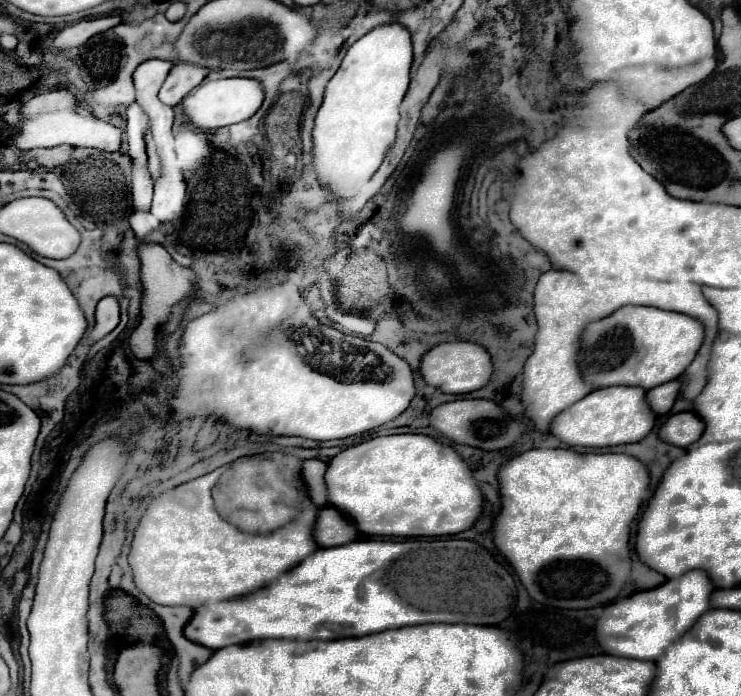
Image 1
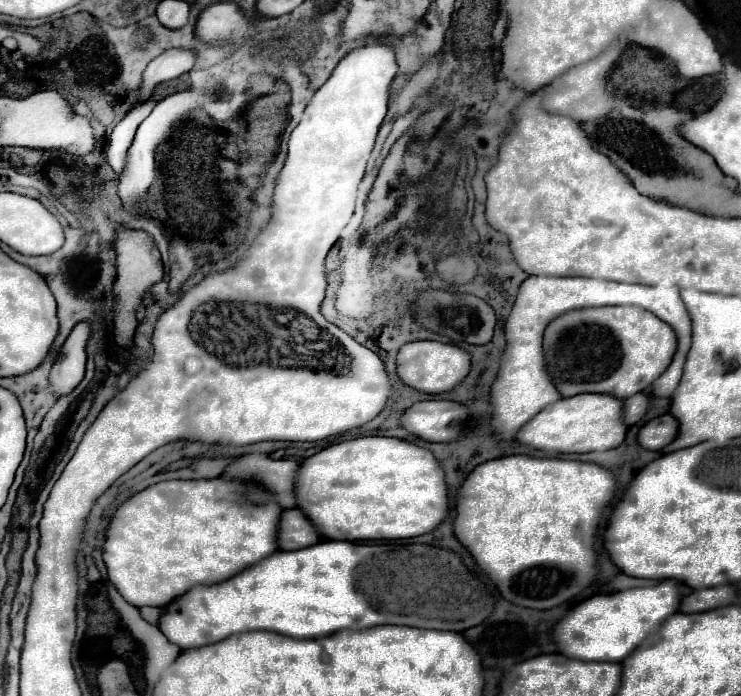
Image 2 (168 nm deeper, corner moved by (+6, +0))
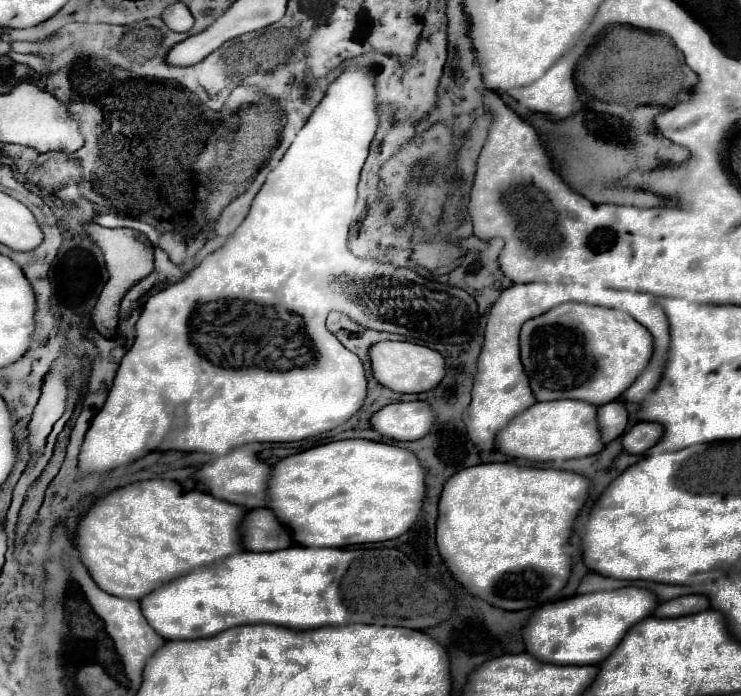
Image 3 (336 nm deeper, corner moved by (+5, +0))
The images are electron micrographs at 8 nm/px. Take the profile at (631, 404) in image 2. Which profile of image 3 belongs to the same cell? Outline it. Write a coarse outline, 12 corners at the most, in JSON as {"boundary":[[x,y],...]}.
{"boundary":[[619,403],[597,409],[603,443],[621,437],[627,409]]}

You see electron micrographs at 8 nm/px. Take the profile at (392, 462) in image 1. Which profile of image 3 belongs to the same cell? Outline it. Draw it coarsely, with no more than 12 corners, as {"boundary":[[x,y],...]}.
{"boundary":[[331,441],[273,465],[269,509],[301,547],[407,533],[407,449]]}

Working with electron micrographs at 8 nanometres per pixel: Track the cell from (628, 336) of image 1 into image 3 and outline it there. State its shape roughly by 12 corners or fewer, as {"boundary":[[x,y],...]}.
{"boundary":[[561,303],[525,321],[537,401],[615,401],[653,353],[625,311]]}

